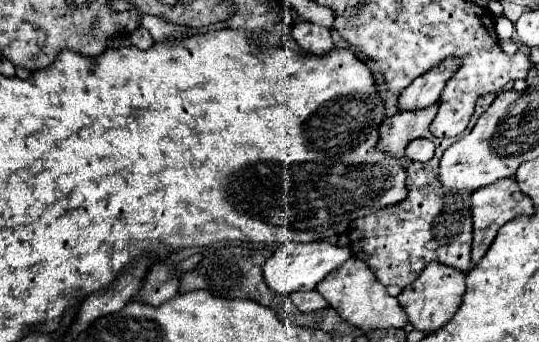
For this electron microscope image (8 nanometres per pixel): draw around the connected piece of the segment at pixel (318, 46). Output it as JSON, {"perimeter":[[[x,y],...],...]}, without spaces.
{"perimeter":[[[301,17],[295,20],[295,28],[293,28],[293,36],[299,42],[301,48],[315,52],[315,54],[327,54],[329,48],[333,50],[333,42],[331,42],[331,32],[323,26],[315,26]]]}

